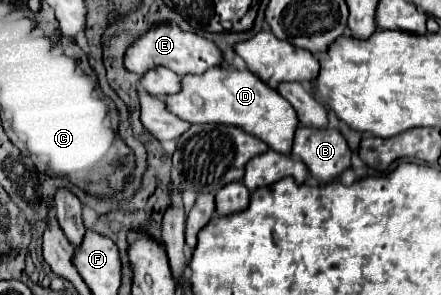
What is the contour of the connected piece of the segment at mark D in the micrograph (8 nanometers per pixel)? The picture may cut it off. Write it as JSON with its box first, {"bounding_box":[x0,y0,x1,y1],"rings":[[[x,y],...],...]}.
{"bounding_box":[164,66,298,154],"rings":[[[222,66],[208,68],[204,74],[186,74],[180,82],[180,92],[164,98],[166,110],[178,114],[188,124],[232,124],[264,140],[272,150],[290,154],[292,136],[298,126],[294,108],[266,82],[250,70],[228,70]]]}

